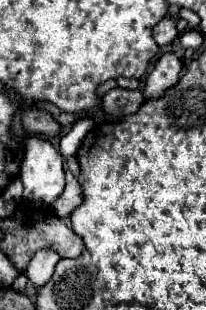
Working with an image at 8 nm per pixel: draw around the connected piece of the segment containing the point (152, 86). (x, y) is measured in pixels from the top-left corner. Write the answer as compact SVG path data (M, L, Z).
M174 52L162 54L156 60L154 70L146 78L144 96L146 98L158 98L166 88L170 88L170 86L174 86L178 82L180 70L182 70L182 64L180 64L180 60L178 60L178 56Z

